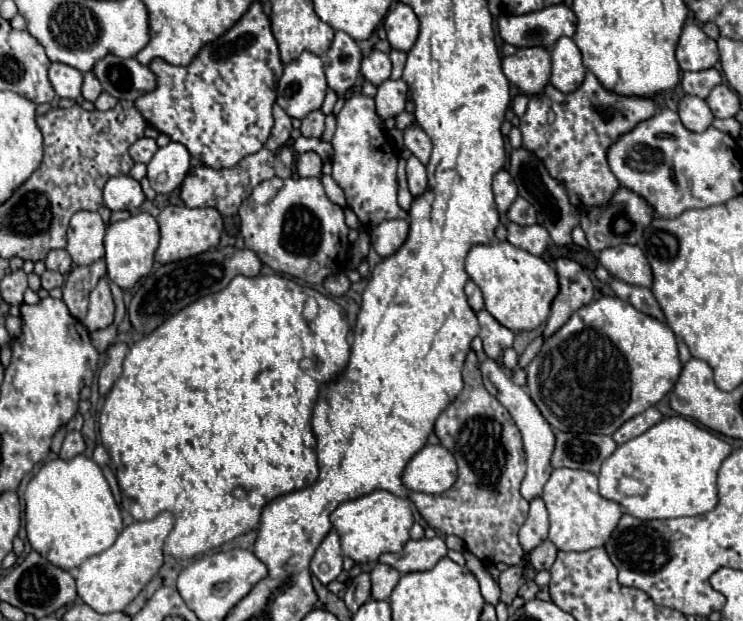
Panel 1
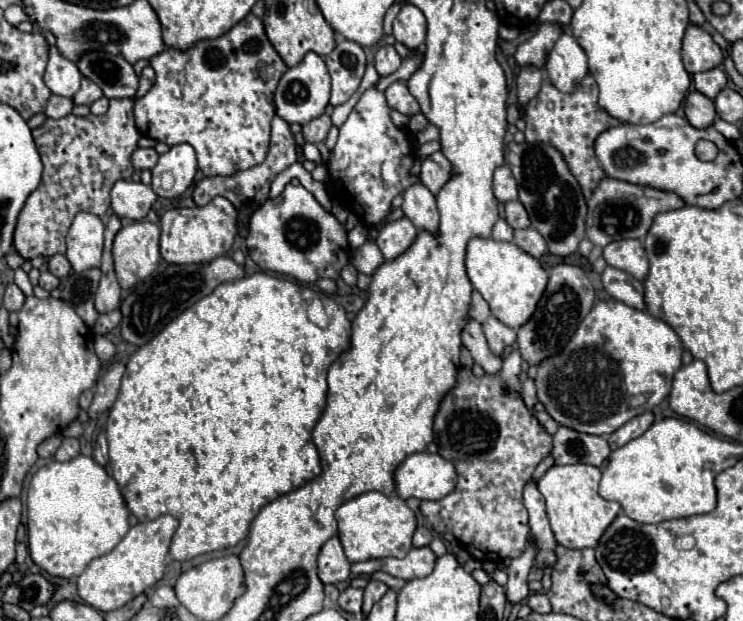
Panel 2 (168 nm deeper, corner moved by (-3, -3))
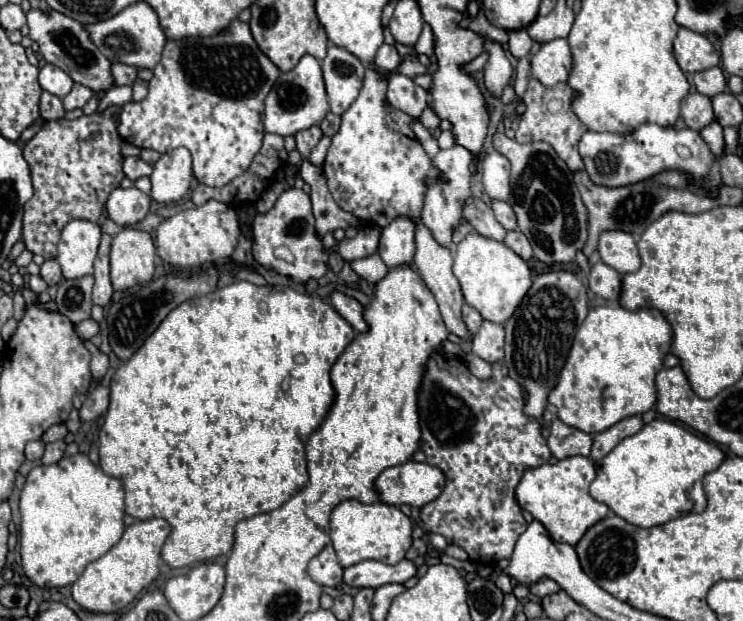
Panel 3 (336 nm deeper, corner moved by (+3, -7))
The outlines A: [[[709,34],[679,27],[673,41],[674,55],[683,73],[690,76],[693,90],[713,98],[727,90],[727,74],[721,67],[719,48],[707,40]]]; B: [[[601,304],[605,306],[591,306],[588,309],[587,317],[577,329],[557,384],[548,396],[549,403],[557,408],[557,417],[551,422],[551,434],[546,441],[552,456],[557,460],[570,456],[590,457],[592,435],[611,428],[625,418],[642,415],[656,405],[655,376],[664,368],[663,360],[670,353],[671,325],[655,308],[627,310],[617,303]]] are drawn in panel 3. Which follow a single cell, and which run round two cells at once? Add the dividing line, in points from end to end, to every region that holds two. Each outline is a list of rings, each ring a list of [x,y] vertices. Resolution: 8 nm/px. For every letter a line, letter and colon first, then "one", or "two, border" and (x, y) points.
A: two, border (720, 65), (717, 64), (700, 69), (690, 76)
B: two, border (557, 417), (565, 423), (591, 435)

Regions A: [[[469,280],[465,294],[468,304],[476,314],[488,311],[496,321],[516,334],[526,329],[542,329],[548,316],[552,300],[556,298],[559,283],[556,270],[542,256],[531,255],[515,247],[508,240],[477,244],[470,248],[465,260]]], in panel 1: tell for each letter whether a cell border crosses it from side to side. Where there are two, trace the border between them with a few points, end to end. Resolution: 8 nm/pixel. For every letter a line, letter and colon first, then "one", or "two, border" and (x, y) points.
A: two, border (469, 280), (481, 291), (485, 306)

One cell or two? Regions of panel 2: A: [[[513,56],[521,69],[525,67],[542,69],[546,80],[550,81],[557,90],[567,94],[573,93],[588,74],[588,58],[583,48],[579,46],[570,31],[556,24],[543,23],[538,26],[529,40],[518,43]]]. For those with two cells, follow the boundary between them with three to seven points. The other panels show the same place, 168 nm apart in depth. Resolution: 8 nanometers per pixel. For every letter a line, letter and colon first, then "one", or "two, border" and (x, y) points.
A: two, border (565, 30), (548, 52), (543, 69)

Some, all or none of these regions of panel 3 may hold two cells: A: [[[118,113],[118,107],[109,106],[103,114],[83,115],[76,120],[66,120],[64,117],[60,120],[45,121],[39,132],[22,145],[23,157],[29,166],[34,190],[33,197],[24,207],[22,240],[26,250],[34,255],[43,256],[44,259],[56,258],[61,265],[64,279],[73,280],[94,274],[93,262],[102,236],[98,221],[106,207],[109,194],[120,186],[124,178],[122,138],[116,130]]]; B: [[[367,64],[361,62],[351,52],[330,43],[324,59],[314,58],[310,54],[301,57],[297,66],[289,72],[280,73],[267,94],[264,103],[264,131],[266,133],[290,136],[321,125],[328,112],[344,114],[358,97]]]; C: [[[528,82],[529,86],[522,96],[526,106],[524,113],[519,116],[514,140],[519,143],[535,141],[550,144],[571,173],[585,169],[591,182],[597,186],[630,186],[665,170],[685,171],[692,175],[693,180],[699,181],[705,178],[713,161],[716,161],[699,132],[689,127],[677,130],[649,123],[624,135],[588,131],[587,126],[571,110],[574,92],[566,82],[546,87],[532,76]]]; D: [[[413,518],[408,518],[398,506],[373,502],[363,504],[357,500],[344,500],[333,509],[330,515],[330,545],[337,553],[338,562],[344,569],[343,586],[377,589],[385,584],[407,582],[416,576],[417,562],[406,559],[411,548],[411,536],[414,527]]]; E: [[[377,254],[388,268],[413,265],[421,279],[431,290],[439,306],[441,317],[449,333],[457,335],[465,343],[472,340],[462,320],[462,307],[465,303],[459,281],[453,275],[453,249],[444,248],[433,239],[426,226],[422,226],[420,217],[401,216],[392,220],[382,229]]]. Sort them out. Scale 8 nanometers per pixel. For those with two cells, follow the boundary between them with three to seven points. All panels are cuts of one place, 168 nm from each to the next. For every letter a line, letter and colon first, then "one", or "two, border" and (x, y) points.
A: two, border (97, 223), (88, 219), (71, 219), (60, 231), (56, 244), (56, 257)
B: two, border (320, 61), (319, 65), (330, 110)
C: two, border (587, 131), (578, 139), (577, 144), (578, 154), (582, 159), (584, 168)
D: two, border (405, 559), (403, 558), (394, 564), (384, 563), (377, 559), (363, 559), (343, 568)
E: two, border (412, 217), (412, 221), (415, 224), (415, 251), (412, 264)

